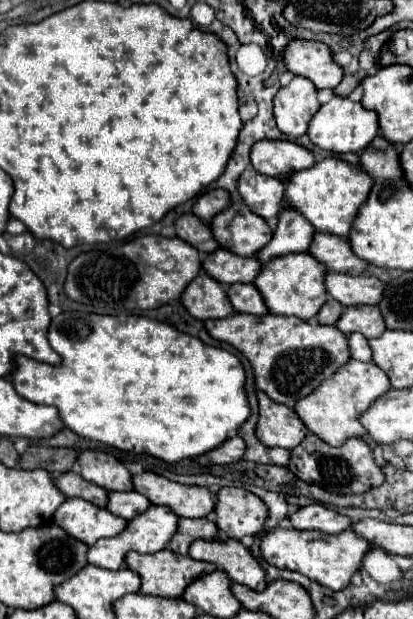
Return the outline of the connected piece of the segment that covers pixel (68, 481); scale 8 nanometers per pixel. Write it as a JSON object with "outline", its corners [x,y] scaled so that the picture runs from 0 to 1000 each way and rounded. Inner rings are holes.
{"outline":[[[160,763],[136,772],[136,785],[155,795],[160,805],[203,805],[242,821],[262,817],[262,795],[213,775],[203,775],[189,763]]]}

